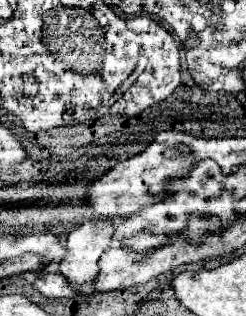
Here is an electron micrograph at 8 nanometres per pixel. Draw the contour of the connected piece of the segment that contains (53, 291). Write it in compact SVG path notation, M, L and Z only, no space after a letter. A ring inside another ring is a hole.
M43 272L37 276L33 286L47 298L77 298L77 294L71 290L71 284L61 278L61 274L49 274Z

